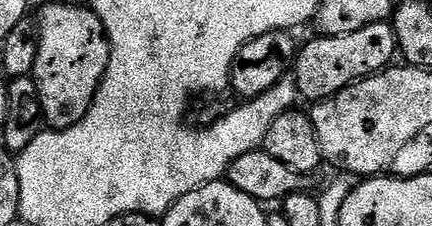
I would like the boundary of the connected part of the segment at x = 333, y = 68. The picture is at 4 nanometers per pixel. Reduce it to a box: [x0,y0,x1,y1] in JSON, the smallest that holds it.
[291,22,399,104]

